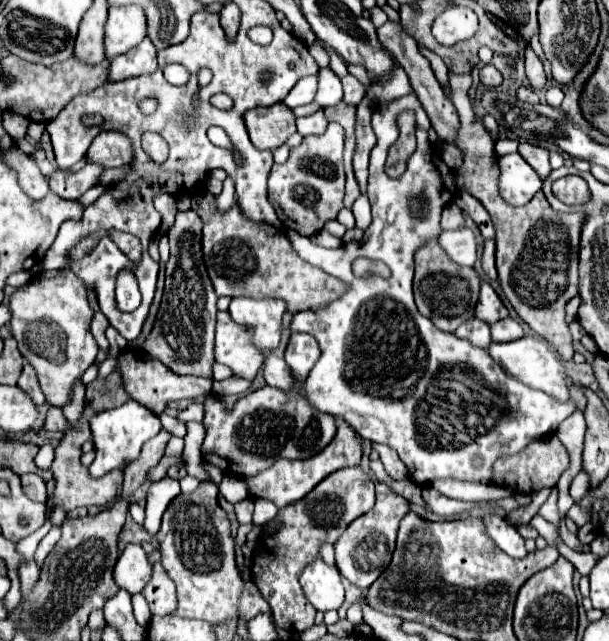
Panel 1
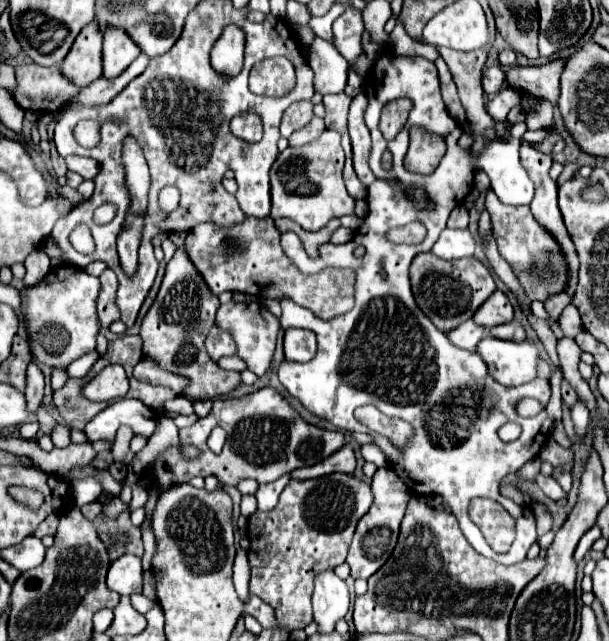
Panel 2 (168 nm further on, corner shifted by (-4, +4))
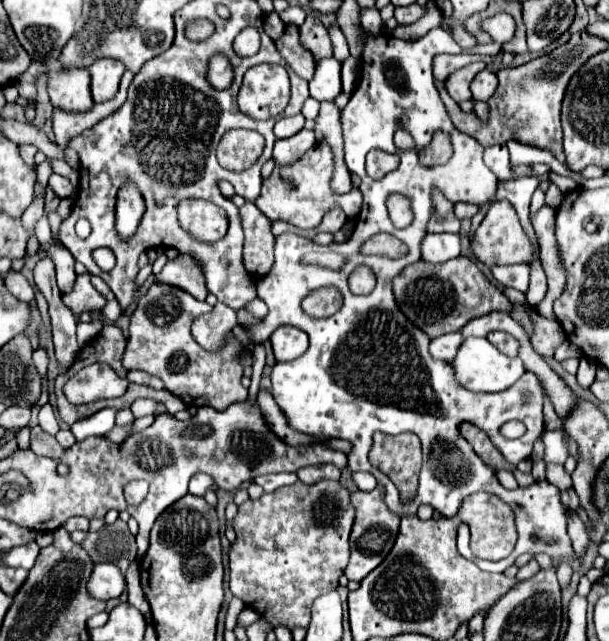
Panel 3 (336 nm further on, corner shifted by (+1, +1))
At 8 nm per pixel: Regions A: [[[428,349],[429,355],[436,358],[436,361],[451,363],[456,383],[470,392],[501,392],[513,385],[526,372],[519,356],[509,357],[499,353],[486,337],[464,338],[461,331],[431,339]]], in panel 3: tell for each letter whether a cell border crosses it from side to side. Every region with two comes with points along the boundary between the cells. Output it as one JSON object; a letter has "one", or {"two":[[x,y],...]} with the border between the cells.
{"A":{"two":[[464,338],[455,350],[454,356],[450,360],[451,362]]}}

